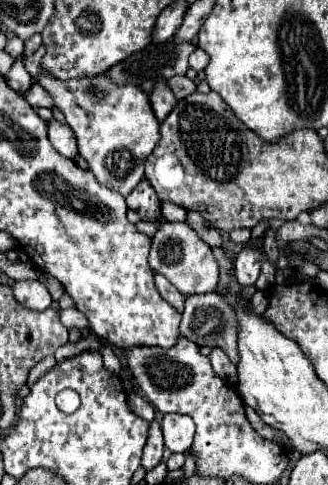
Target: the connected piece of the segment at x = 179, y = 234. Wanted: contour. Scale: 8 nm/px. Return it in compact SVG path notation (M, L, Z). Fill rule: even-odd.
M162 223L156 235L152 237L150 249L150 267L156 273L162 273L180 293L208 293L218 285L218 261L212 255L212 249L196 235L186 223Z

